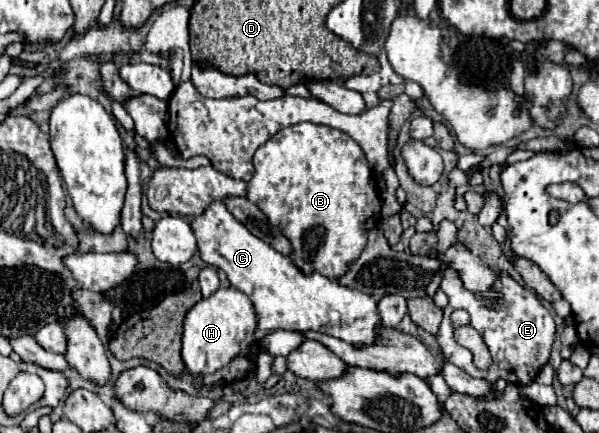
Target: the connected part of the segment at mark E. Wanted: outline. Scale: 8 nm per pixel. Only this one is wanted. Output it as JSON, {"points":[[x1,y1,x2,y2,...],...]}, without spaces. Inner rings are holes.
{"points":[[454,269,444,271,440,287,448,295,448,305,442,309,444,315,442,315,440,329,436,333,436,341,440,345,442,355,450,363,458,365,468,375,472,375,476,379,484,379,484,381,488,381,488,385,492,385,492,393,488,393,488,397,480,397,480,399,490,401,496,397,494,385,498,379,506,379,508,383,514,383,514,385,532,383,550,357,550,347,554,343,554,333,556,333,554,319,550,317,550,311,542,305,540,297,536,297,536,293,532,293,530,289,522,287,516,279,512,279,504,271,494,273,494,285,492,285,492,293,498,293,502,297,500,307,492,307,492,301,484,299,478,293,472,293,470,289,464,289,464,285,460,281,460,273,456,273],[456,307,464,307,470,313,470,325,479,332,491,357,494,357,490,369,486,369,486,371,476,369,476,365,472,363,472,353,454,341,454,327,450,323,450,313]]}

